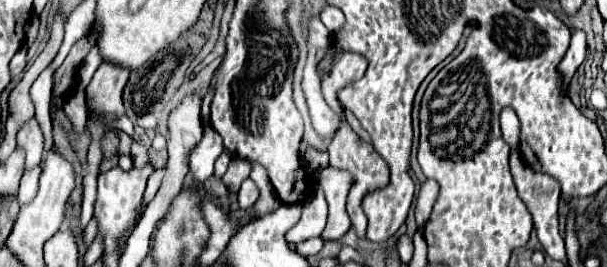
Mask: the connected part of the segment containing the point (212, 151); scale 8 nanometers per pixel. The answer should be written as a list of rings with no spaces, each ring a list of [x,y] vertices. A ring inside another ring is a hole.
[[[208,127],[202,141],[190,153],[190,173],[192,173],[196,185],[202,185],[202,183],[206,183],[206,179],[212,177],[214,161],[218,159],[218,155],[222,151],[224,151],[222,137],[212,127]]]

